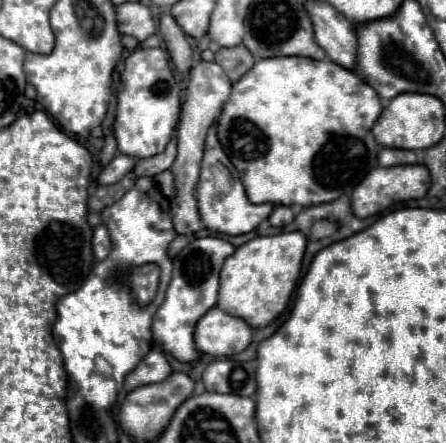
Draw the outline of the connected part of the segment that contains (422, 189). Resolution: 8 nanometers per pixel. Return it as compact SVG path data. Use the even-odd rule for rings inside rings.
M396 165L396 167L376 167L370 171L362 183L352 193L352 211L356 217L366 219L378 213L384 213L394 203L422 199L430 189L430 173L424 165Z

